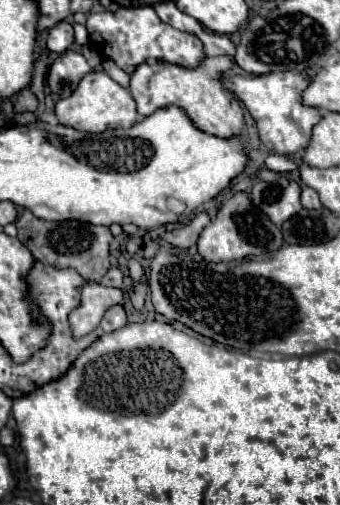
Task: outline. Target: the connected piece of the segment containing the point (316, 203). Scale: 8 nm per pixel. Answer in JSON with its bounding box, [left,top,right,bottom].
[302,188,322,210]

